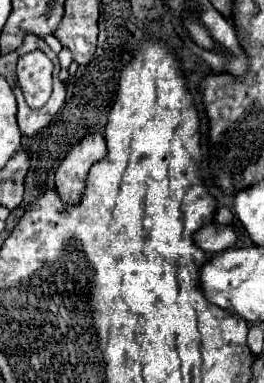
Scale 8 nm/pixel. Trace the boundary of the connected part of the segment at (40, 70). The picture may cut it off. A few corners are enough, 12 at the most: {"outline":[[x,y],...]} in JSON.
{"outline":[[39,50],[17,60],[31,108],[53,90],[53,62]]}

